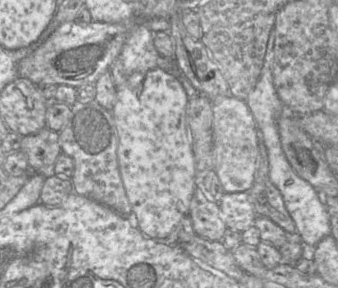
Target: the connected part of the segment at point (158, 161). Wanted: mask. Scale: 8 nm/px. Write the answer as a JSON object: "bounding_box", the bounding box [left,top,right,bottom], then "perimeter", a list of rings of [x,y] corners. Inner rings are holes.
{"bounding_box":[112,67,197,239],"perimeter":[[[156,67],[146,72],[135,72],[117,89],[116,103],[112,109],[118,148],[120,175],[139,230],[154,239],[167,239],[181,220],[189,215],[190,203],[197,186],[195,159],[187,129],[187,104],[189,97],[179,79],[166,70]]]}

